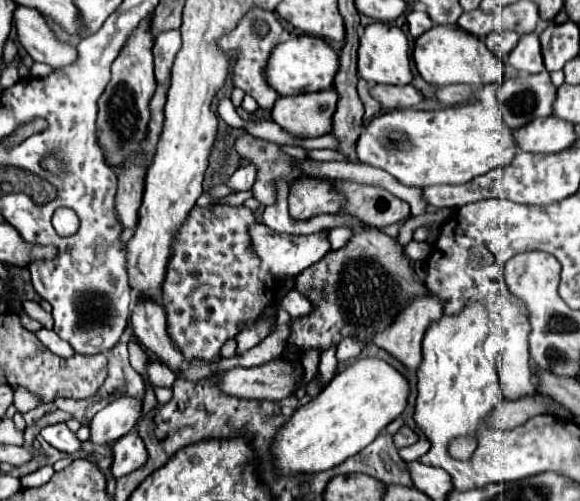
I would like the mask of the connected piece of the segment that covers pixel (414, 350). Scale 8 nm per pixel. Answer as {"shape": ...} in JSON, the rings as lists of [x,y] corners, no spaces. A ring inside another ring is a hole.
{"shape":[[[430,294],[428,298],[412,302],[412,306],[408,306],[384,334],[376,334],[372,342],[402,362],[410,372],[416,372],[422,364],[422,338],[430,324],[438,322],[442,316],[444,312],[438,298]]]}

